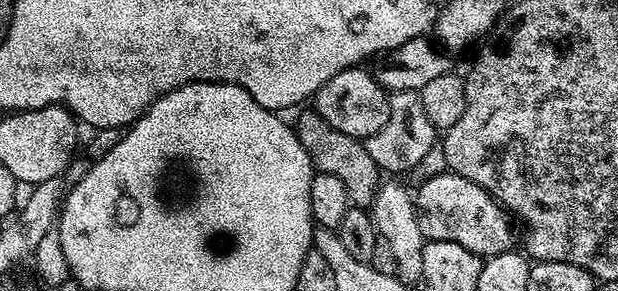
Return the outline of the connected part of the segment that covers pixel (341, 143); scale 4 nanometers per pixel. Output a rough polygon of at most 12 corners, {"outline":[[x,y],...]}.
{"outline":[[307,109],[294,128],[312,168],[370,208],[381,172],[360,140]]}

